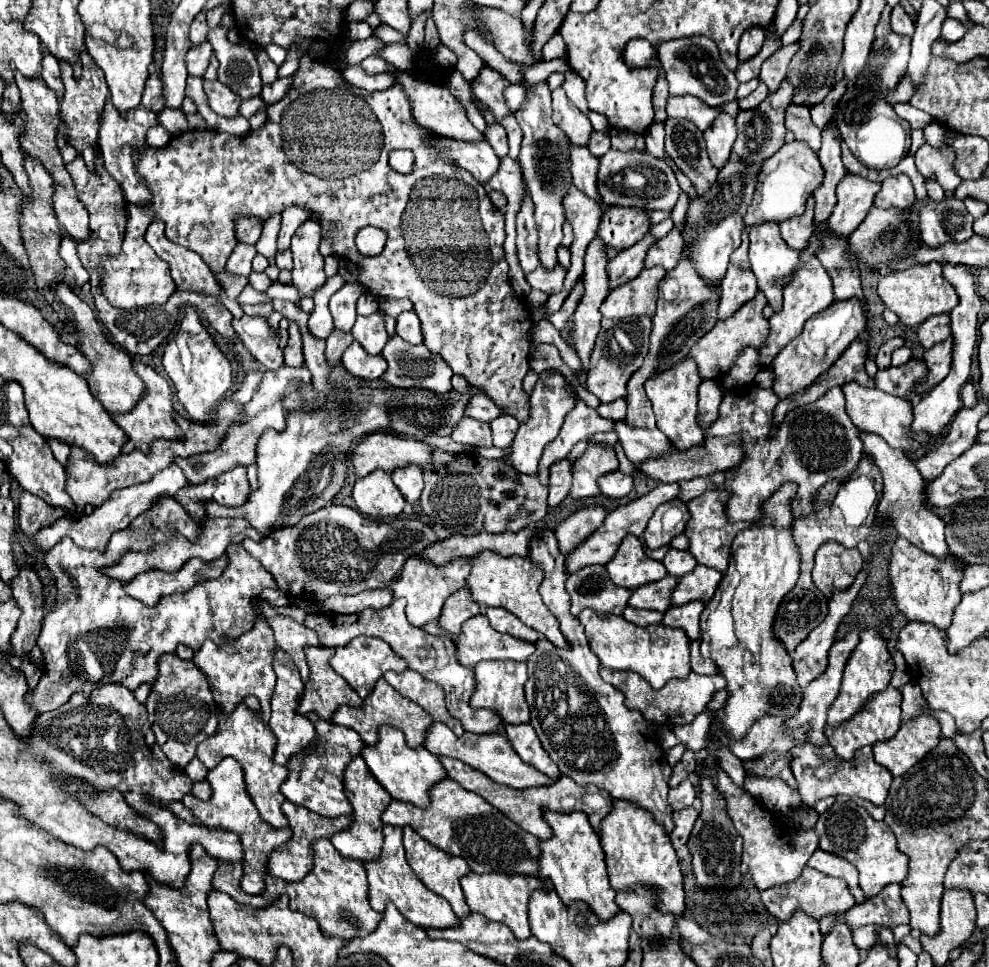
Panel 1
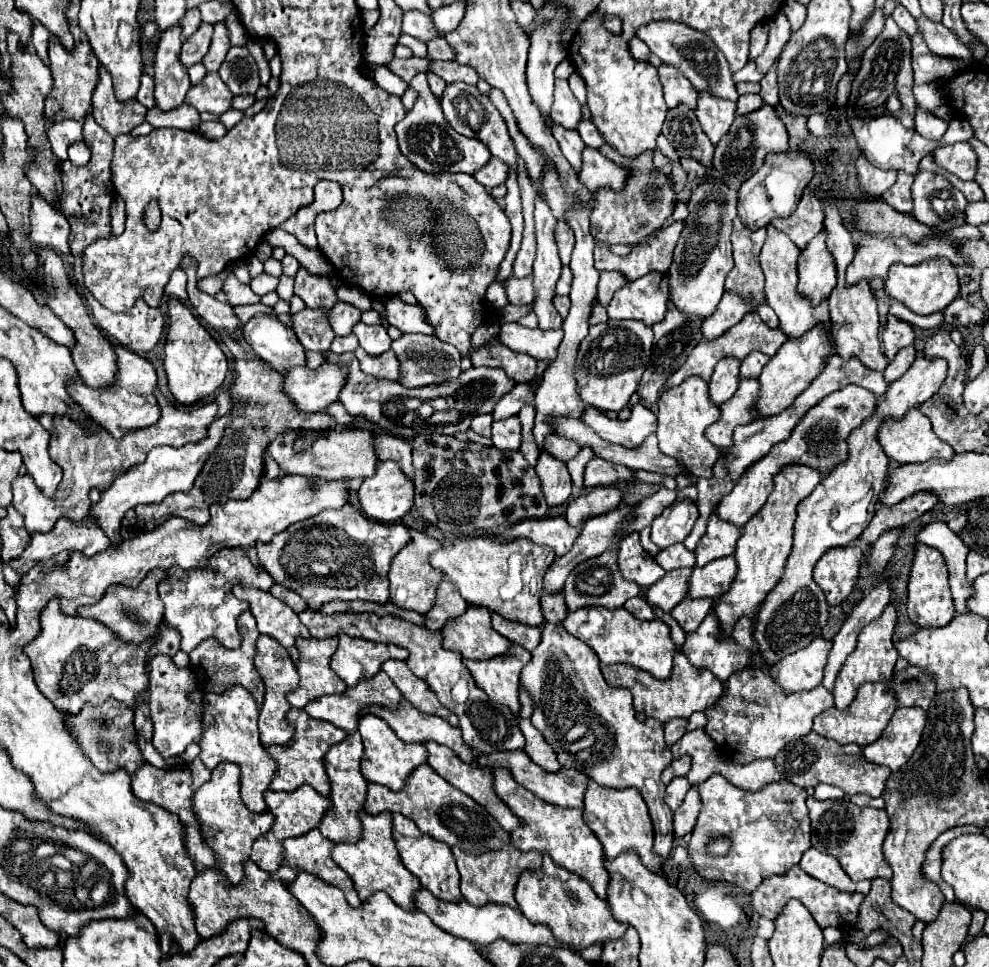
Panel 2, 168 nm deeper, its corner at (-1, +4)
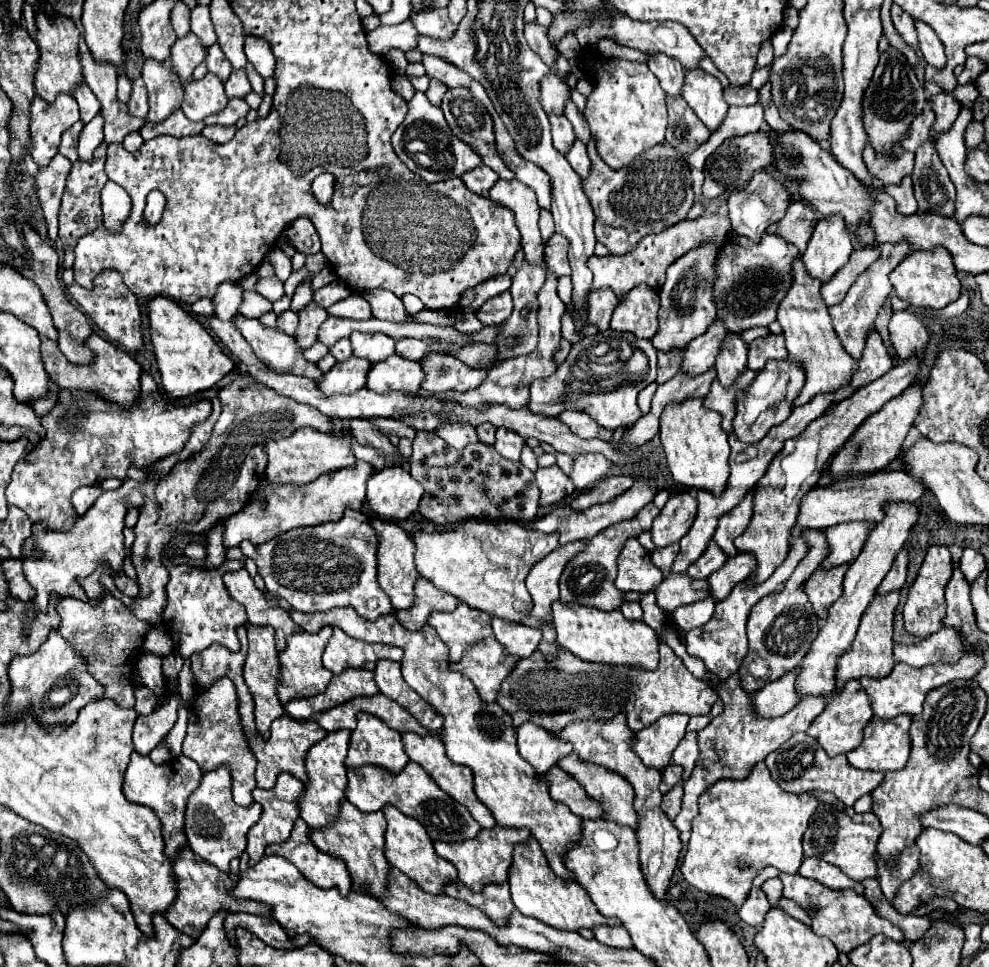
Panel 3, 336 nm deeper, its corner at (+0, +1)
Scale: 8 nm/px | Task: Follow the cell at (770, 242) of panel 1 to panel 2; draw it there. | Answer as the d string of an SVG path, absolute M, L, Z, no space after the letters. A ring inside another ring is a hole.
M768 224L766 228L766 242L764 248L760 252L760 266L764 270L766 276L766 286L764 286L764 294L766 294L766 302L774 308L774 312L780 318L780 330L784 330L790 338L798 338L802 336L808 328L814 328L816 324L824 324L826 328L830 326L830 316L828 316L828 302L822 302L818 308L812 308L810 302L806 298L802 298L796 290L798 284L798 272L796 272L796 262L800 256L800 248L796 248L796 244L778 228L774 228L772 224Z

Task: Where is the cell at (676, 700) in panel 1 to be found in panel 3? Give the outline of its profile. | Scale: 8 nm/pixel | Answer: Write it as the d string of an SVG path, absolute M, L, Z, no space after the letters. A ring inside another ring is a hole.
M665 643L659 645L659 655L659 667L655 671L639 671L639 667L603 667L603 663L587 663L571 655L571 651L563 649L557 649L555 659L547 661L541 651L535 651L531 657L519 659L507 679L503 679L497 703L513 717L513 727L523 725L525 721L535 721L537 725L555 733L573 721L613 719L619 713L625 713L627 725L635 733L669 713L707 715L711 711L711 705L717 701L717 693L705 681L693 677L683 661Z

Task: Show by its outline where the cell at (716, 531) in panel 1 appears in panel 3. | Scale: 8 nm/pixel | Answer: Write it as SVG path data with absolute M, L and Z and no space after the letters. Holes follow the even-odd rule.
M711 541L709 547L705 549L705 553L703 553L695 563L689 565L687 575L689 575L691 579L707 579L713 571L721 569L725 561L727 561L725 553Z

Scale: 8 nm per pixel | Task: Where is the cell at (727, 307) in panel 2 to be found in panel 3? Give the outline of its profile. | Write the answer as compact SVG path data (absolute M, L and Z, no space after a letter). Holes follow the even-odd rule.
M715 321L707 329L707 333L699 335L697 339L693 339L687 345L687 351L685 351L683 363L681 363L681 371L687 373L689 377L697 377L697 375L709 371L715 363L715 357L719 353L719 345L725 335L727 335L725 325Z

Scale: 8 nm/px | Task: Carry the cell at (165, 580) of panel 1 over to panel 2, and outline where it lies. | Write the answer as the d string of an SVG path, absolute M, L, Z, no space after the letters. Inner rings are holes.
M152 570L136 588L120 588L120 584L114 584L112 588L108 588L108 592L102 596L102 600L98 604L78 608L78 616L100 620L106 626L110 626L122 640L138 644L144 638L148 638L152 632L156 632L156 626L162 622L164 605L157 591L158 584L162 580L166 580L166 572L164 570ZM130 614L136 620L132 620Z

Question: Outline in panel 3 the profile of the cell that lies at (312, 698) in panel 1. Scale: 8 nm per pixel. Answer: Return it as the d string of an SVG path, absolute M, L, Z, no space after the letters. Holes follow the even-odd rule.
M323 627L319 633L305 633L305 631L299 631L299 633L293 633L287 637L287 647L279 653L279 677L281 677L281 683L277 687L277 695L281 699L281 703L285 705L287 701L291 699L301 699L301 697L313 697L317 693L321 693L333 673L327 671L321 663L321 655L323 655L323 649L327 645L331 637L331 627Z

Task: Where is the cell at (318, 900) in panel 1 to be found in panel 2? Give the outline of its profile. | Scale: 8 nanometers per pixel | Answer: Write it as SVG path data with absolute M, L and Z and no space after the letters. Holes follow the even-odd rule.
M318 828L310 830L310 832L308 832L308 834L304 834L304 836L288 838L288 840L284 840L286 860L284 860L284 864L282 864L276 872L270 872L270 876L272 876L274 880L280 880L280 882L284 882L286 886L290 886L290 884L292 884L292 880L296 880L298 872L314 874L316 878L324 880L326 884L338 886L338 888L344 892L344 896L346 896L348 904L356 908L356 906L360 906L360 904L362 904L362 900L356 896L356 888L352 888L352 880L348 880L348 874L346 874L346 872L342 872L342 868L340 868L340 866L336 866L336 862L332 860L332 848L334 848L334 842L330 842L328 838L324 838L324 836L320 834L320 830L318 830Z

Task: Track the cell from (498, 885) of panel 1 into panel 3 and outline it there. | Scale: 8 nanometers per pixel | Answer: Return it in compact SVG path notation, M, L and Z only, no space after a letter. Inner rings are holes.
M493 827L493 829L481 829L475 839L467 841L455 841L455 843L445 843L445 841L435 841L433 847L439 857L451 861L457 871L459 879L471 889L471 891L481 891L487 883L505 883L507 881L507 871L513 861L513 845L523 843L529 839L527 827L515 829L515 827Z

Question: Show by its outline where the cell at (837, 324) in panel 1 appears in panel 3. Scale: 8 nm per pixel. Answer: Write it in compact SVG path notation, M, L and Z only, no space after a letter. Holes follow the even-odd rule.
M767 361L765 367L755 375L753 383L737 395L737 413L733 419L733 433L743 443L757 443L761 441L773 425L783 423L793 409L793 399L799 395L805 383L805 373L797 363L783 363L783 361Z

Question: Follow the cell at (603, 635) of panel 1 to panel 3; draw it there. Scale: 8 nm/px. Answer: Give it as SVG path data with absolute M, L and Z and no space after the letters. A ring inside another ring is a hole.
M555 601L551 609L553 627L557 631L557 643L579 659L605 665L639 665L649 671L659 665L659 639L655 631L643 621L629 621L619 609L599 611L577 603Z

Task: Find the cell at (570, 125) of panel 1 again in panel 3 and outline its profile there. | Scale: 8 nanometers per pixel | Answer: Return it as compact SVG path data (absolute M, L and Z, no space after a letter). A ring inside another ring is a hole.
M547 73L539 81L539 91L541 91L539 99L541 99L545 113L547 115L563 115L565 101L571 95L571 91L555 73Z

